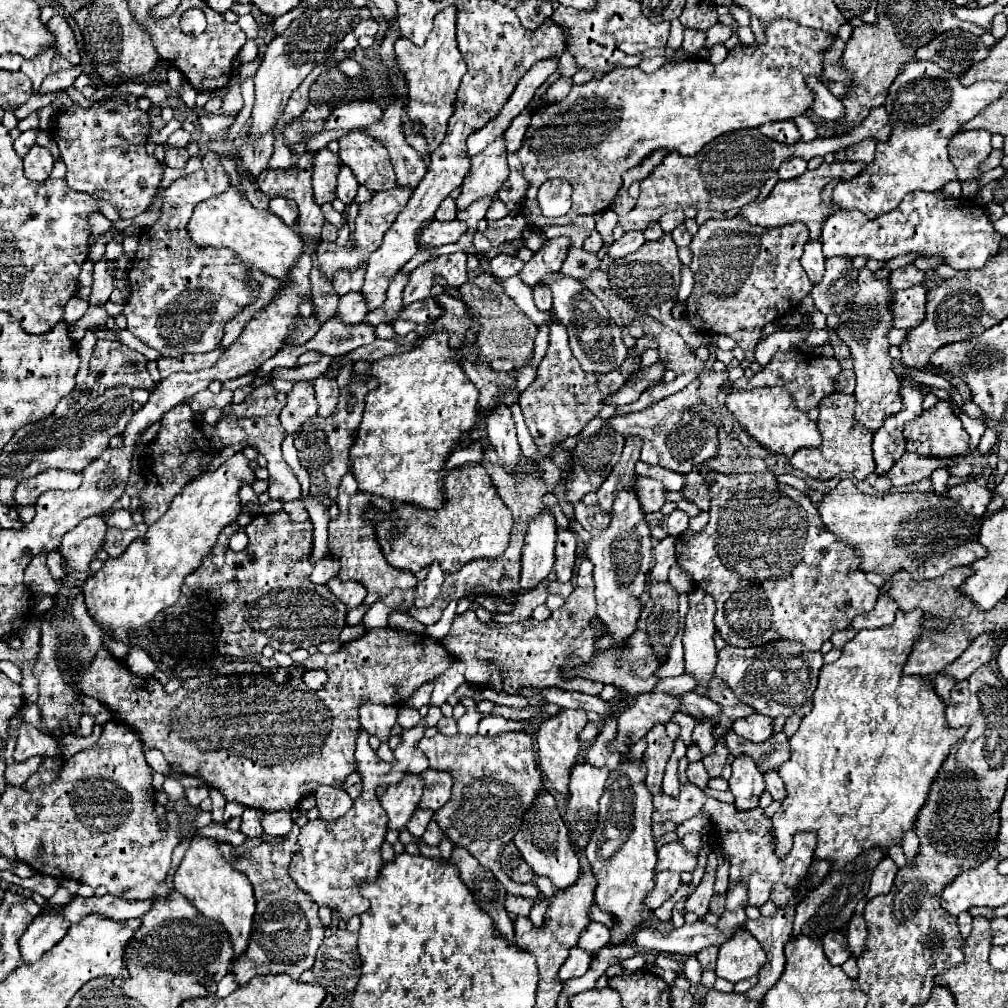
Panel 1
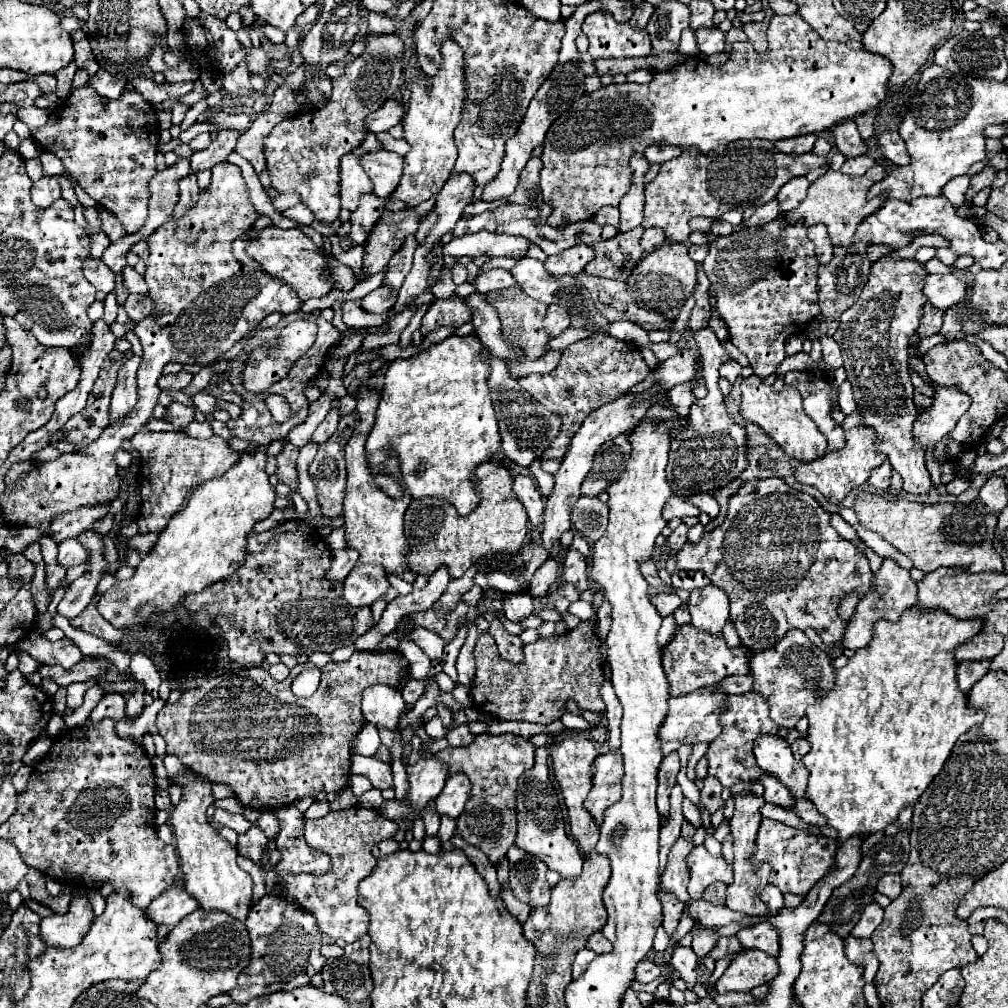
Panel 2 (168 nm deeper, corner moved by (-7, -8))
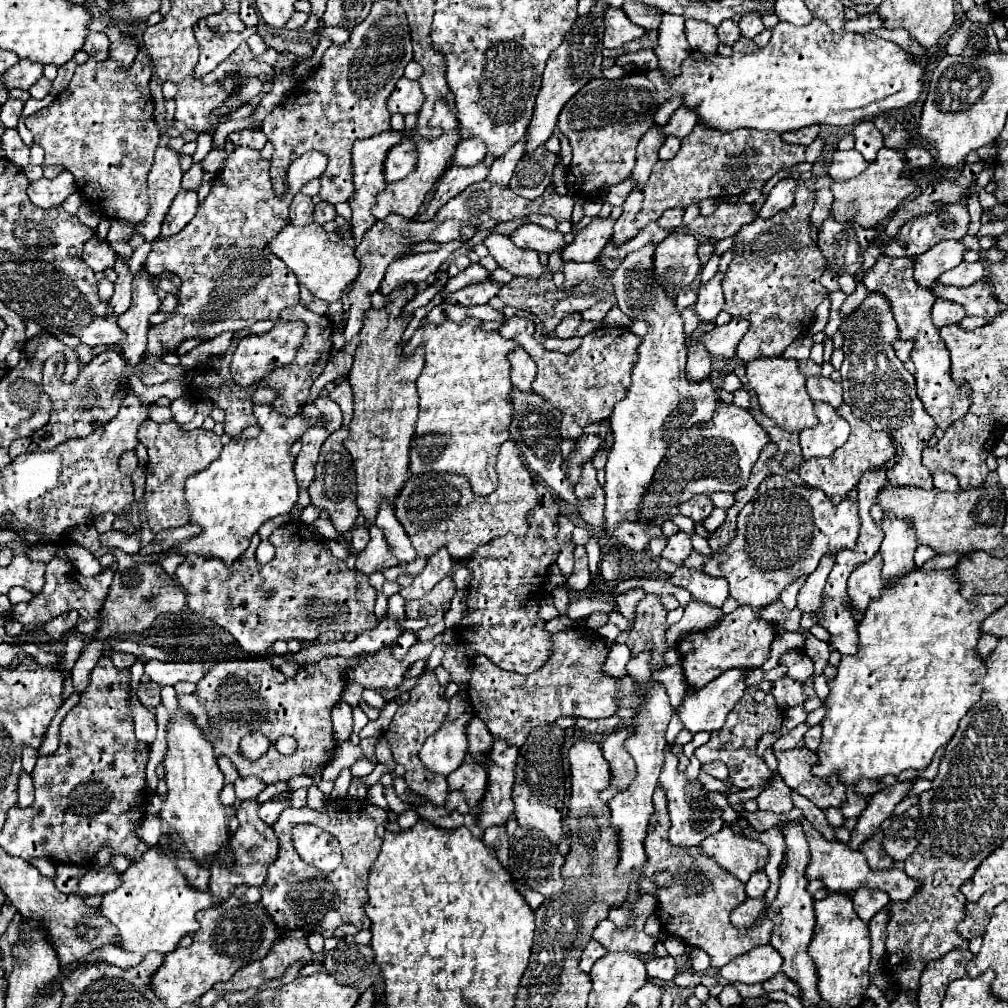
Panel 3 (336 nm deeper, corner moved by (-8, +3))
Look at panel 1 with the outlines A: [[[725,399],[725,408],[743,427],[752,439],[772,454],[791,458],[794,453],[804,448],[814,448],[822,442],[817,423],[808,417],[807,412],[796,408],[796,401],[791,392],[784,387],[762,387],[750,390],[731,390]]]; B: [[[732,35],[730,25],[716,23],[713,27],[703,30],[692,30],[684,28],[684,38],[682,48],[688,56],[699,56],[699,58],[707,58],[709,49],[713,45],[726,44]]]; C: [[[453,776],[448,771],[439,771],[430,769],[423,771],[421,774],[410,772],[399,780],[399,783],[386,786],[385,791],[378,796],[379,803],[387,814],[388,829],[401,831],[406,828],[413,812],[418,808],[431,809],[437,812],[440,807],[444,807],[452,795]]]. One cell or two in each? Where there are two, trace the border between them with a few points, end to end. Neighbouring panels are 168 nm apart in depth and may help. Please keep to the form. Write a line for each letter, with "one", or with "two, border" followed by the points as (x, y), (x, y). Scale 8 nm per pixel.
A: one
B: two, border (706, 31), (703, 47), (696, 55)
C: two, border (421, 774), (424, 786), (417, 805), (418, 807)

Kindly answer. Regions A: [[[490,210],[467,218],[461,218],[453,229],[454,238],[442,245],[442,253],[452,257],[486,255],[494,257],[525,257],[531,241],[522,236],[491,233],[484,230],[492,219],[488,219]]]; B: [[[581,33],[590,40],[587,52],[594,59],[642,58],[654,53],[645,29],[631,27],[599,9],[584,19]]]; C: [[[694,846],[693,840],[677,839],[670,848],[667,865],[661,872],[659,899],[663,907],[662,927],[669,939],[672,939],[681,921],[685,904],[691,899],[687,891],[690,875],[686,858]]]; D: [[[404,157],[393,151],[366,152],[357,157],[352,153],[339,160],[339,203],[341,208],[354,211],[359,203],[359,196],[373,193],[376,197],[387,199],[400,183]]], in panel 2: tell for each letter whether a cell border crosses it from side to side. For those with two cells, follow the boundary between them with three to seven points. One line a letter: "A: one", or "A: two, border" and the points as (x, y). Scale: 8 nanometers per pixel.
A: two, border (483, 230), (468, 233), (454, 236)
B: one
C: two, border (661, 888), (665, 893), (670, 894), (684, 904)
D: two, border (359, 157), (358, 162), (369, 179), (371, 191)

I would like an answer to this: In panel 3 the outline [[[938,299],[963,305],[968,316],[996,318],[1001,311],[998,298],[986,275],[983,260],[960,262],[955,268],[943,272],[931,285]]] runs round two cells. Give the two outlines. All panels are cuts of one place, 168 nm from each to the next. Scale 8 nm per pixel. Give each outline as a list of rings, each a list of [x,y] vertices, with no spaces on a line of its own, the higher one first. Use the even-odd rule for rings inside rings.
[[[982,260],[960,262],[955,268],[951,268],[948,272],[943,272],[938,279],[941,284],[946,284],[947,286],[967,287],[983,277],[987,277],[987,275],[986,265]]]
[[[987,277],[967,287],[947,286],[941,284],[938,279],[933,282],[930,290],[938,296],[938,299],[963,305],[968,316],[986,317],[992,320],[1001,311],[998,298]]]

